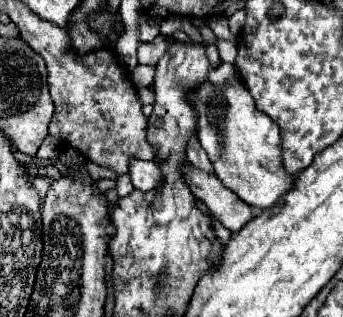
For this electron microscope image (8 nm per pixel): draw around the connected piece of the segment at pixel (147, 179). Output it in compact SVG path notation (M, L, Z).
M131 160L129 174L135 190L141 190L141 192L149 192L151 188L157 188L157 184L161 182L161 168L155 162Z

